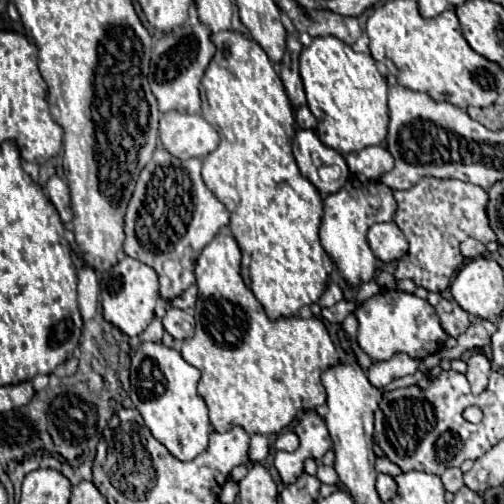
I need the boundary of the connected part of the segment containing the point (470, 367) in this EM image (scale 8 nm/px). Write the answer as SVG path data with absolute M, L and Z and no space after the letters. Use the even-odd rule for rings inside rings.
M473 350L467 354L467 380L471 384L473 394L481 394L487 388L487 378L489 378L489 370L491 370L491 362L487 360L487 356L479 350Z

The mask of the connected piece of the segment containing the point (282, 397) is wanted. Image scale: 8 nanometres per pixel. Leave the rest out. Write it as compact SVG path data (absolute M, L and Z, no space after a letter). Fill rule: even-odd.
M219 232L211 244L203 248L195 264L199 298L195 306L195 336L183 342L181 356L201 370L197 384L199 396L209 408L211 424L217 432L227 432L233 426L243 426L249 434L279 434L301 412L315 410L325 404L325 388L321 374L341 362L341 350L329 338L325 324L319 318L283 318L269 320L261 302L255 300L249 288L245 288L241 274L241 252L231 234Z

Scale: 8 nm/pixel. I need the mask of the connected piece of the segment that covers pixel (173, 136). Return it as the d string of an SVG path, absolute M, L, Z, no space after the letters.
M167 112L161 116L159 120L159 134L161 134L161 142L163 146L177 156L179 160L185 158L205 158L209 152L213 152L213 148L217 148L219 144L219 134L217 130L199 114L183 114L183 112Z

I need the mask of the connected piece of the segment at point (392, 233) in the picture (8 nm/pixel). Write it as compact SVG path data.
M395 222L373 224L367 232L367 240L373 254L383 262L399 260L407 252L407 240Z

